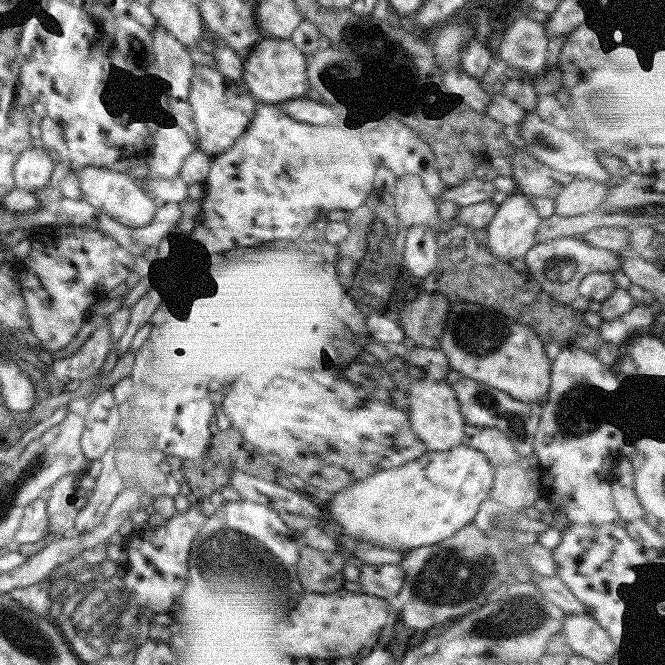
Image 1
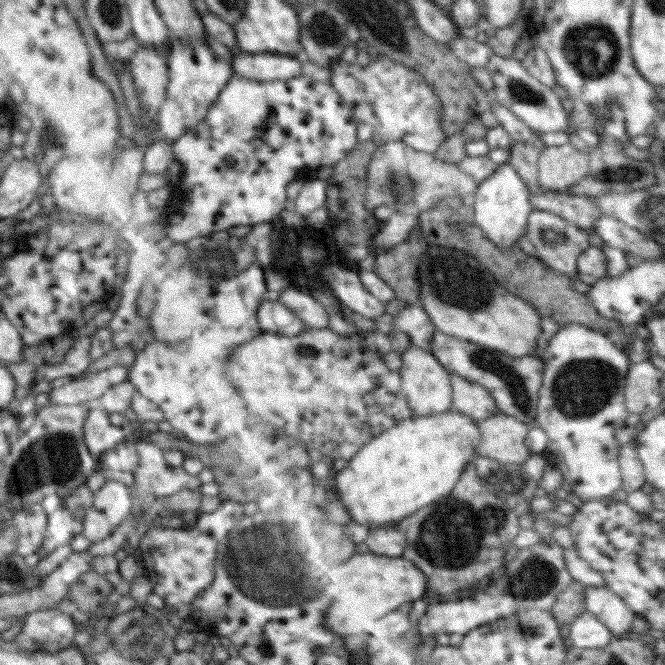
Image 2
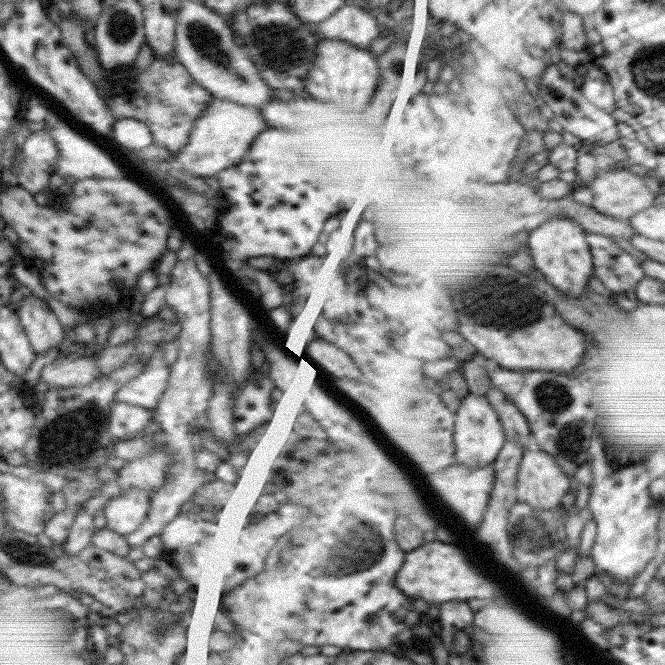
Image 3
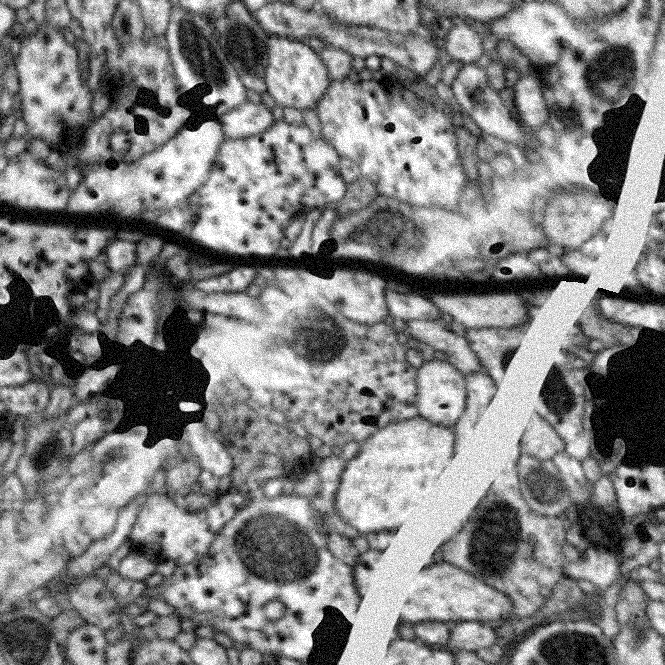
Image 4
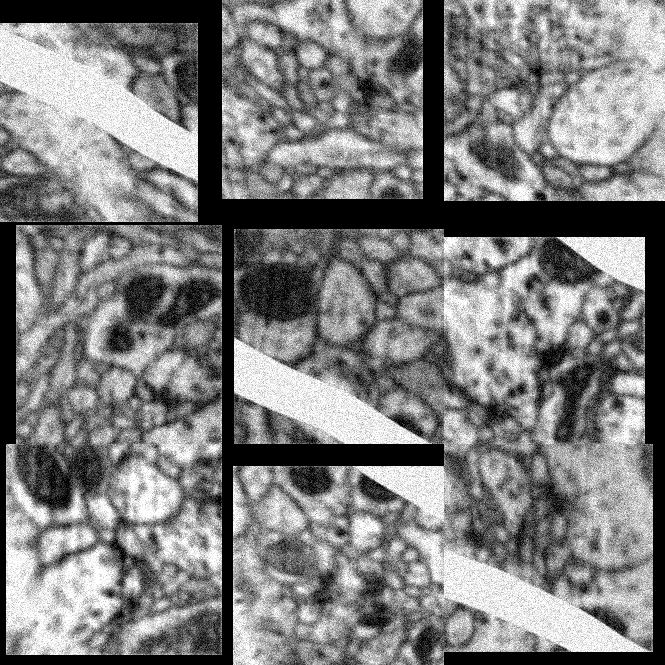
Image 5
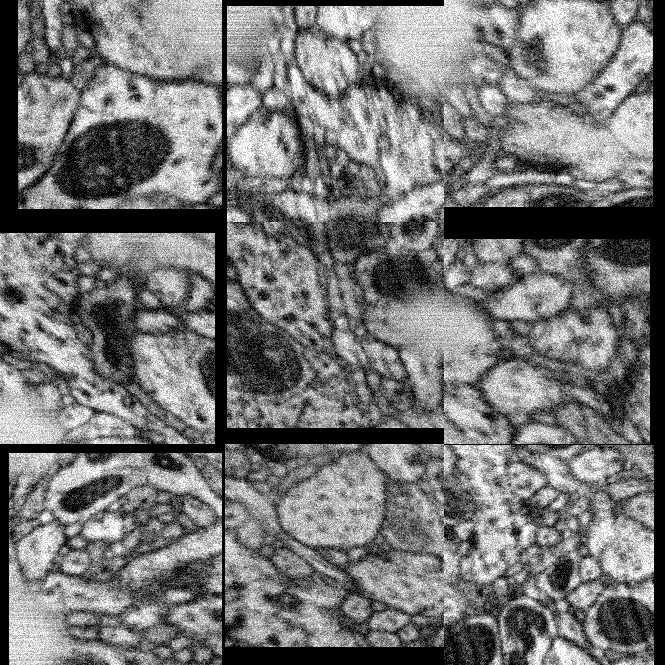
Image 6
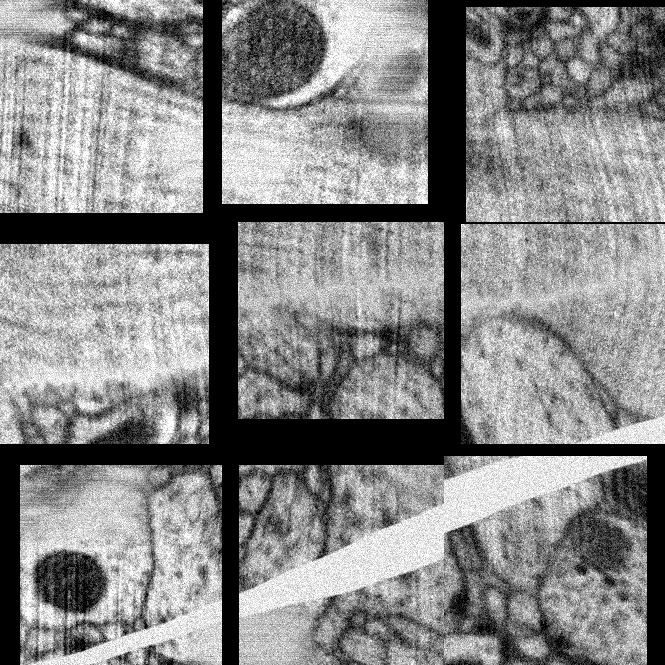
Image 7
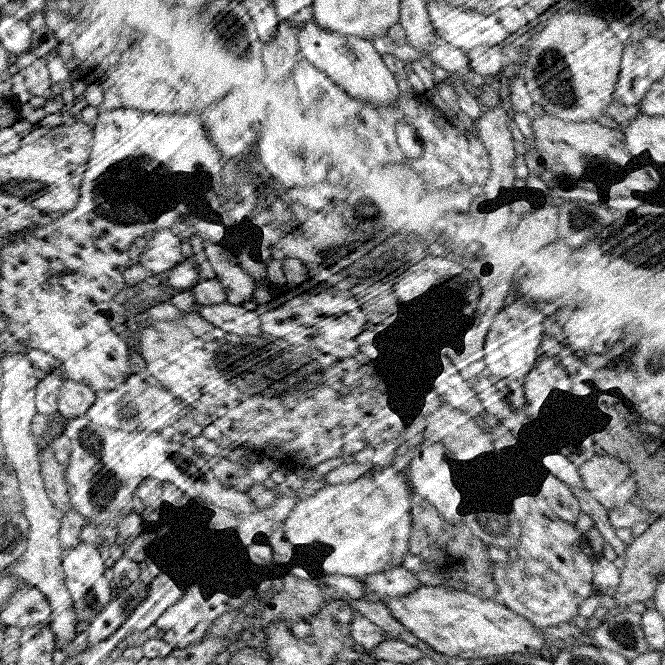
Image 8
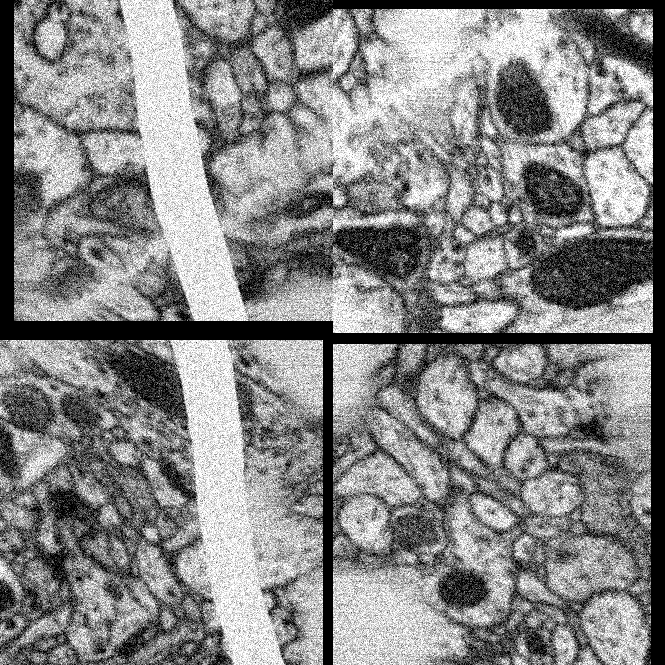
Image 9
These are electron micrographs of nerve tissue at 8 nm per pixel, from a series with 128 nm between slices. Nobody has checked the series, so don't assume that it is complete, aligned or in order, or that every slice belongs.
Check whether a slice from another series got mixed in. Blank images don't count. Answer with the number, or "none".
7

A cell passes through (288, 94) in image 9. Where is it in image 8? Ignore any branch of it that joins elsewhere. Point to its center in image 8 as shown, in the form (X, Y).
(279, 56)

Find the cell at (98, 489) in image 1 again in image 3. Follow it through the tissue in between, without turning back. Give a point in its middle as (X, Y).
(125, 513)

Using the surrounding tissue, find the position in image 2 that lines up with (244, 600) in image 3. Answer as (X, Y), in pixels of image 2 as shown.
(196, 601)

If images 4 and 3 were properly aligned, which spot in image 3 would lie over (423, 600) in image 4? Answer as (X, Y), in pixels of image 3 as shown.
(449, 575)

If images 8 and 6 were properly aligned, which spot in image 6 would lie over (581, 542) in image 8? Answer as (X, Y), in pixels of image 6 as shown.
(535, 513)

